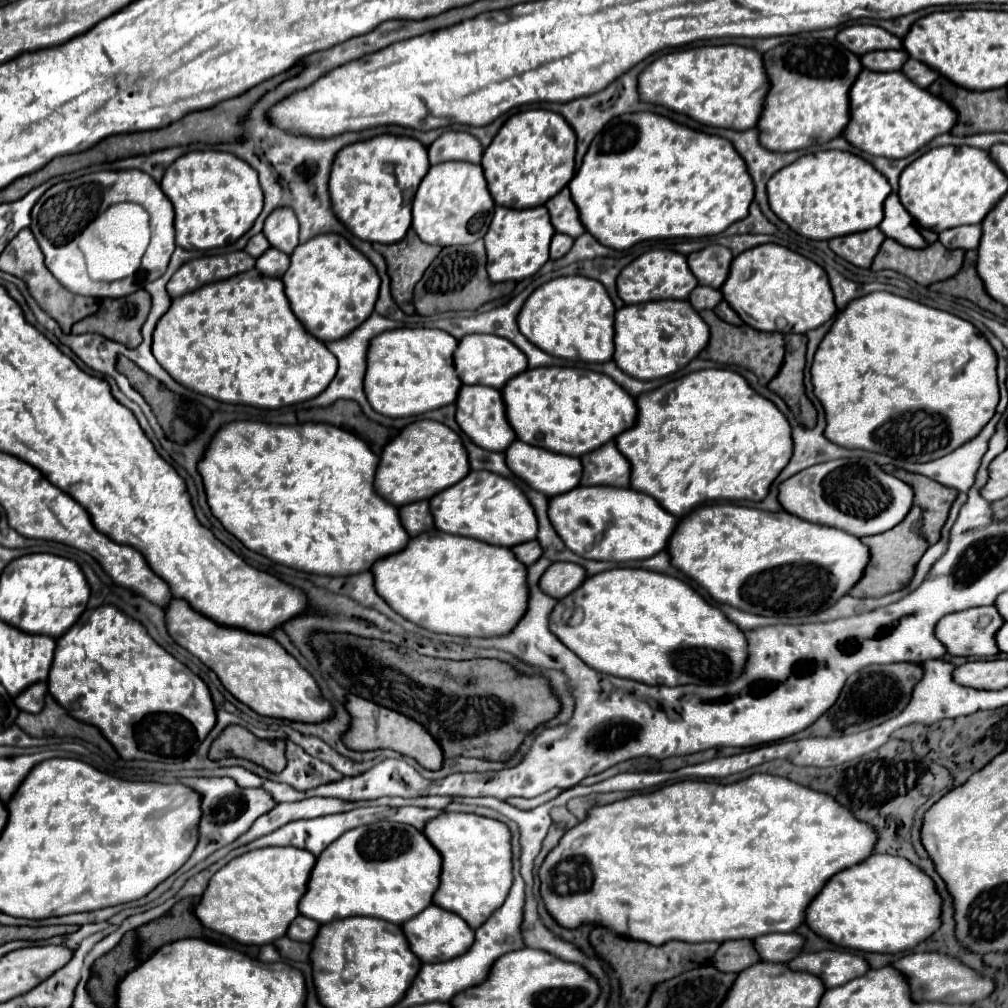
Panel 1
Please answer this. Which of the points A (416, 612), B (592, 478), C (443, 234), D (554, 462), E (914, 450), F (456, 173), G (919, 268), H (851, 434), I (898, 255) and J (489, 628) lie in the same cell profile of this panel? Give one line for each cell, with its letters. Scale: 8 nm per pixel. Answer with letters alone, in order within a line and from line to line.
A J
B
C F
D
E H
G I

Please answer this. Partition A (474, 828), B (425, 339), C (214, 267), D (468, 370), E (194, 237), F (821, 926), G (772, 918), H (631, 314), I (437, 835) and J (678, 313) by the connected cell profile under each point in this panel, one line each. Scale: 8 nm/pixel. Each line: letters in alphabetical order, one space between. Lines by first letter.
A I
B
C
D
E
F
G
H J

